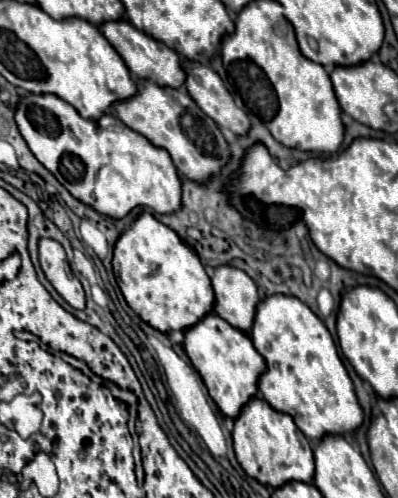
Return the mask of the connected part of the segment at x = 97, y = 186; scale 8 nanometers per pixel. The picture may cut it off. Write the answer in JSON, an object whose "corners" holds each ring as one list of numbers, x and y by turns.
{"corners":[[32,94,20,100,16,110,16,122,18,122,20,134,24,136,28,148,40,160,40,164,44,164,74,198,92,206,96,212,106,214,114,220,120,220,136,206,146,206,158,214,172,214,180,210,182,180,176,172,176,166,172,164,170,154,150,144,142,134,124,126,116,116,104,114,96,126,96,122,82,118,74,110,74,106,70,106,62,98,52,94,46,94,46,96]]}

